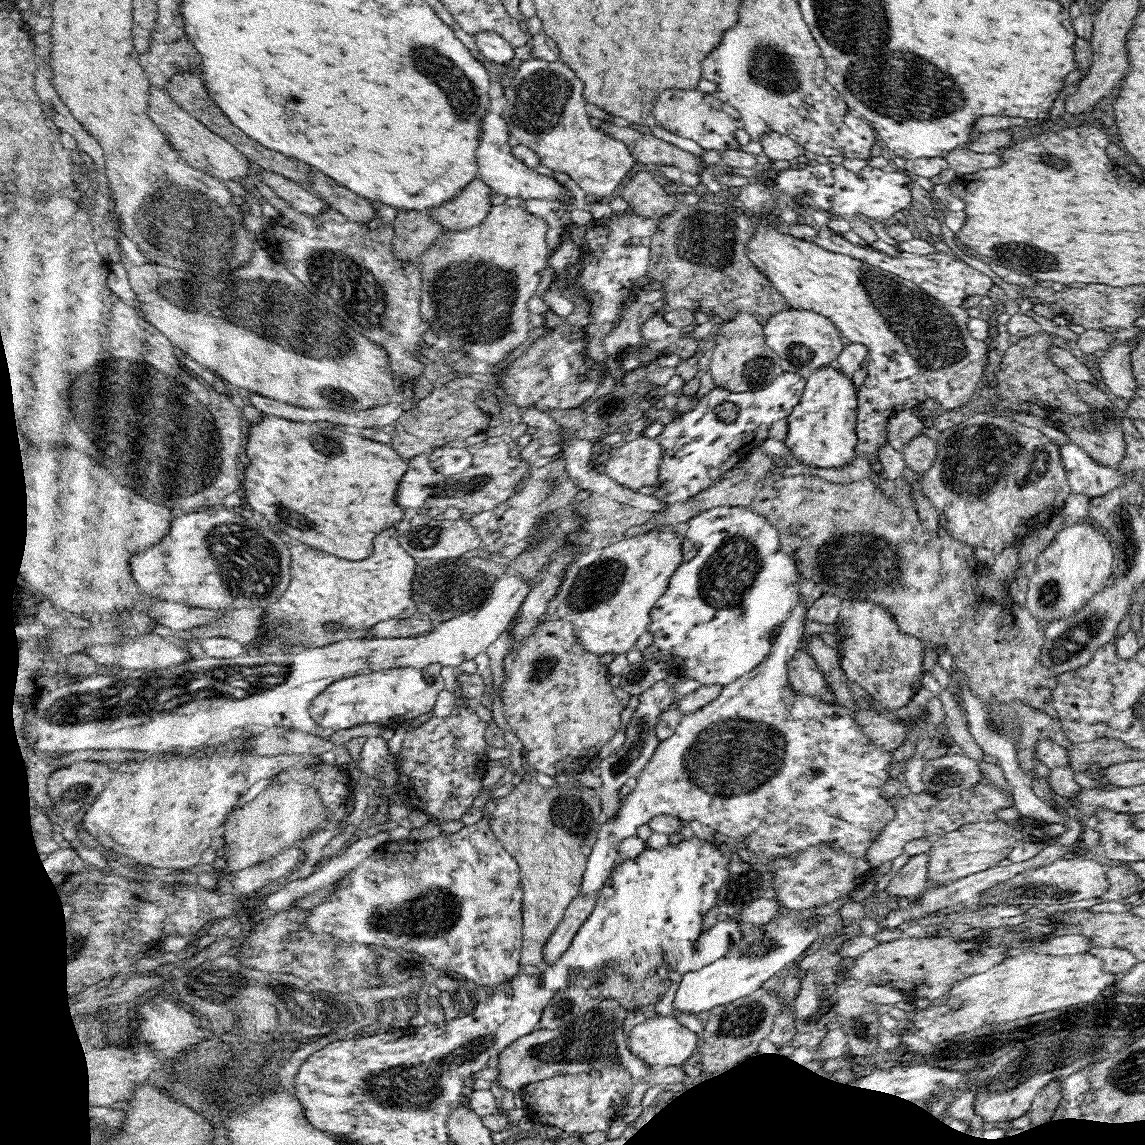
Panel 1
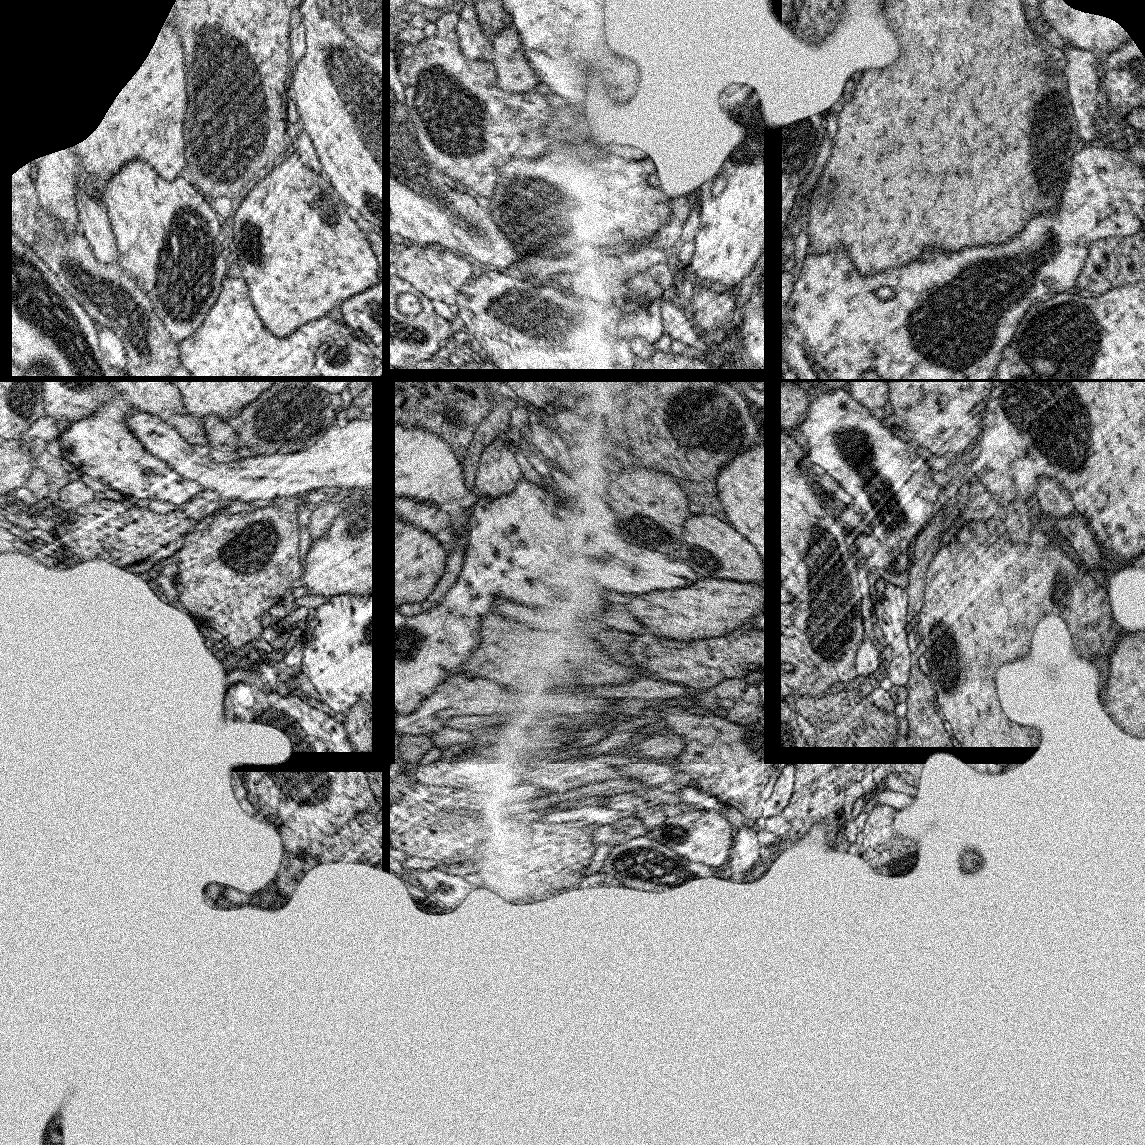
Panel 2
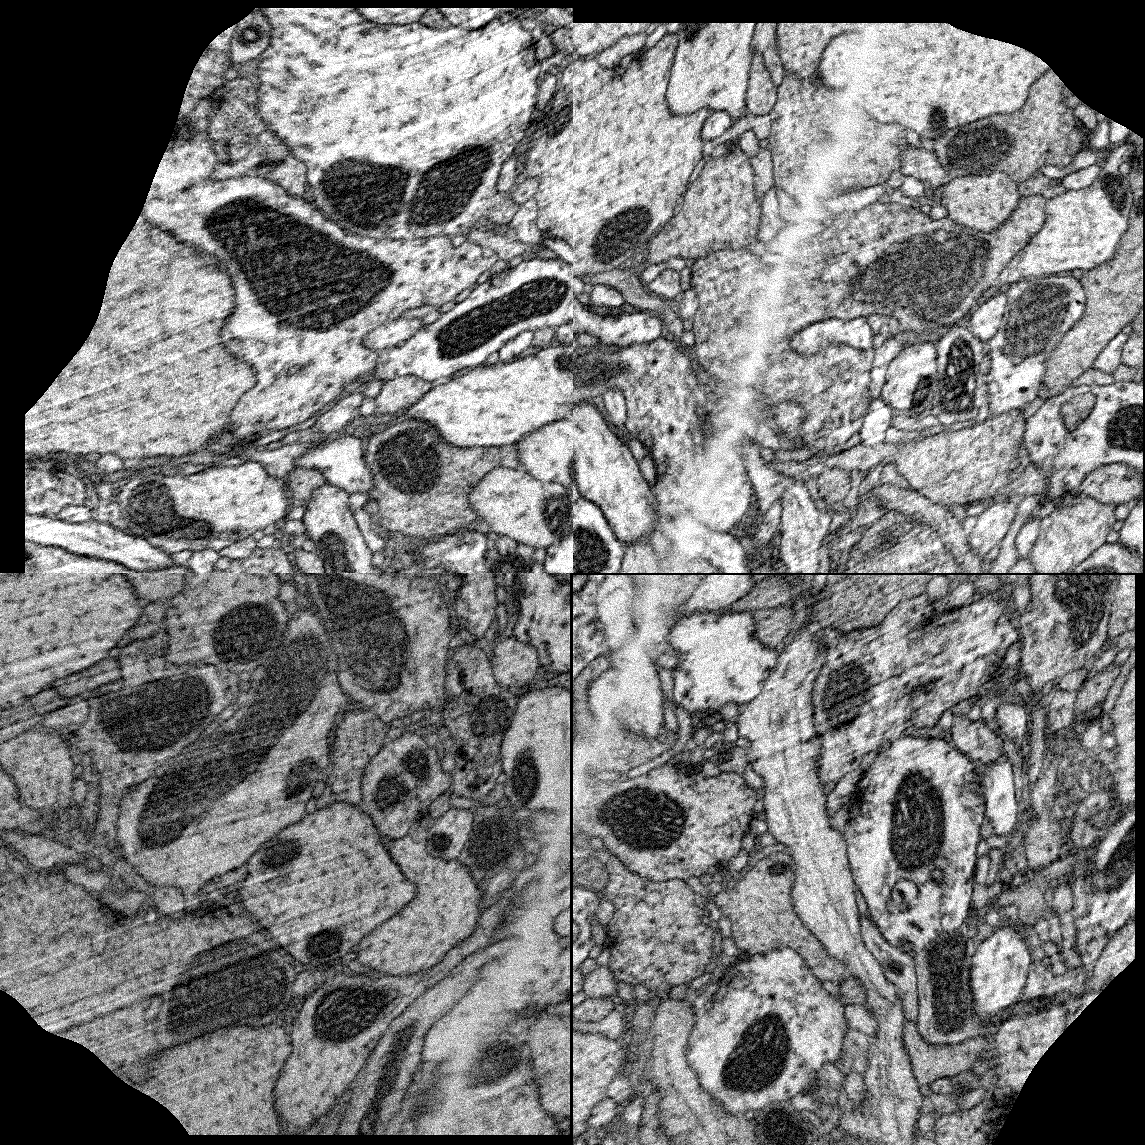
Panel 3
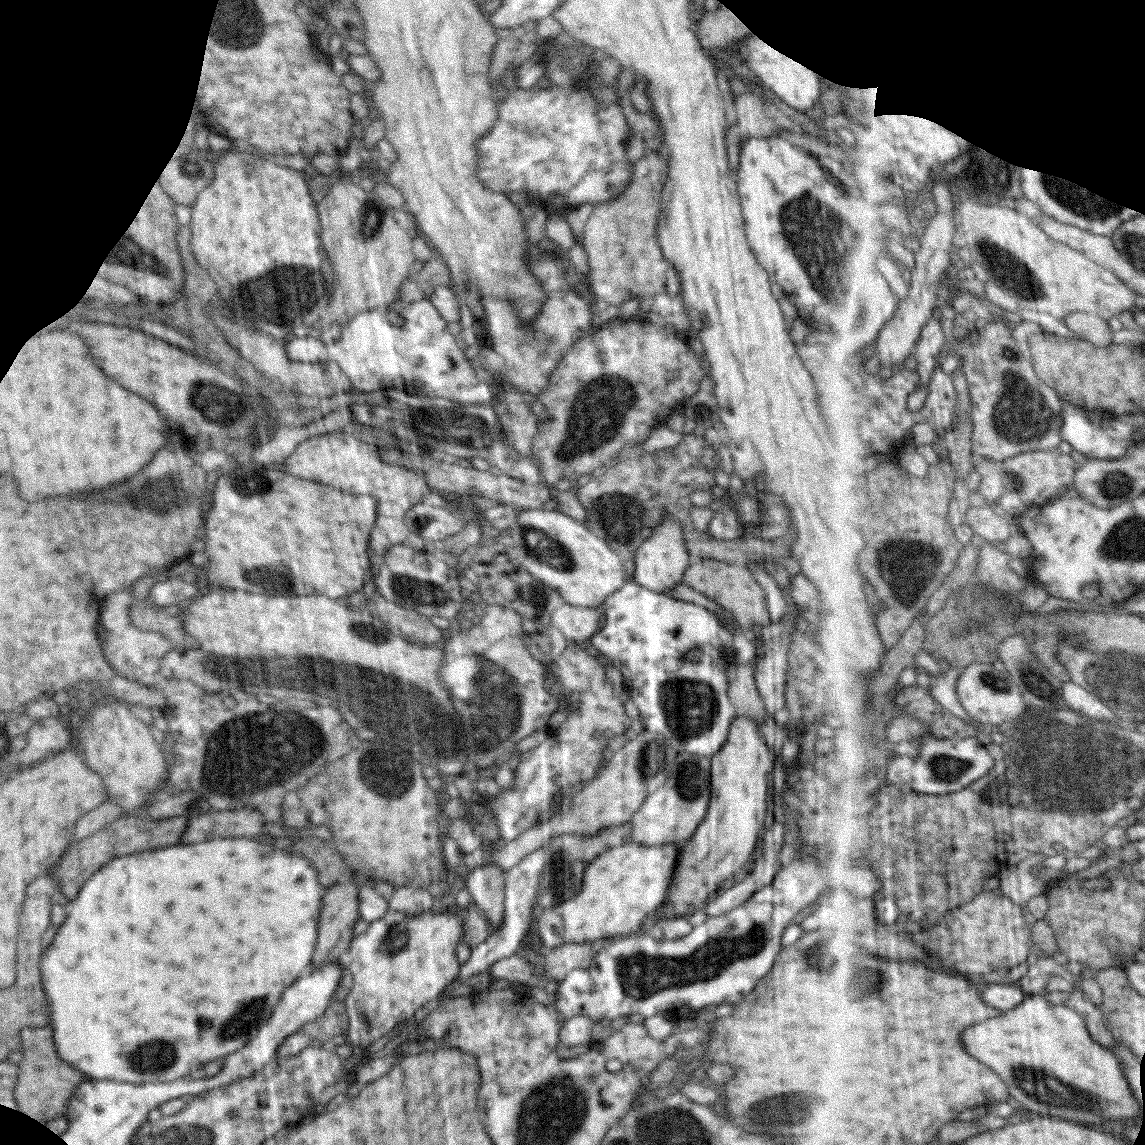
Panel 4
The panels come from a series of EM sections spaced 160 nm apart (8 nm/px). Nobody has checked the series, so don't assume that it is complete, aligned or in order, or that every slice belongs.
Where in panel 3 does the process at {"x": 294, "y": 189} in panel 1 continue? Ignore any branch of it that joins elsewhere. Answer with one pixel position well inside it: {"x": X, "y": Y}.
{"x": 75, "y": 712}

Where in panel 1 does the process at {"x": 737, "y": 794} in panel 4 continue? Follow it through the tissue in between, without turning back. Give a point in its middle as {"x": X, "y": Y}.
{"x": 821, "y": 429}

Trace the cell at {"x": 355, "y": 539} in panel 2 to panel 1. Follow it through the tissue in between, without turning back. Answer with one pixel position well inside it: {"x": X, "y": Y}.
{"x": 612, "y": 588}

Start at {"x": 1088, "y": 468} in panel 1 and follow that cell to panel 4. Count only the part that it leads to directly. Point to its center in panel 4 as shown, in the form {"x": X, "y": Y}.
{"x": 942, "y": 765}

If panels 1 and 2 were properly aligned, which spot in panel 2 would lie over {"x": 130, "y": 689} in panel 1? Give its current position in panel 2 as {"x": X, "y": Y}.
{"x": 28, "y": 267}

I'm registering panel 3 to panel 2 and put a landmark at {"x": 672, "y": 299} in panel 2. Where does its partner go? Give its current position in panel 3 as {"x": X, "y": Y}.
{"x": 326, "y": 517}

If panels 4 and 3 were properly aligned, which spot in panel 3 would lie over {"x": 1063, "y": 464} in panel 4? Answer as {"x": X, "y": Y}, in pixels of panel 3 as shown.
{"x": 1099, "y": 528}

